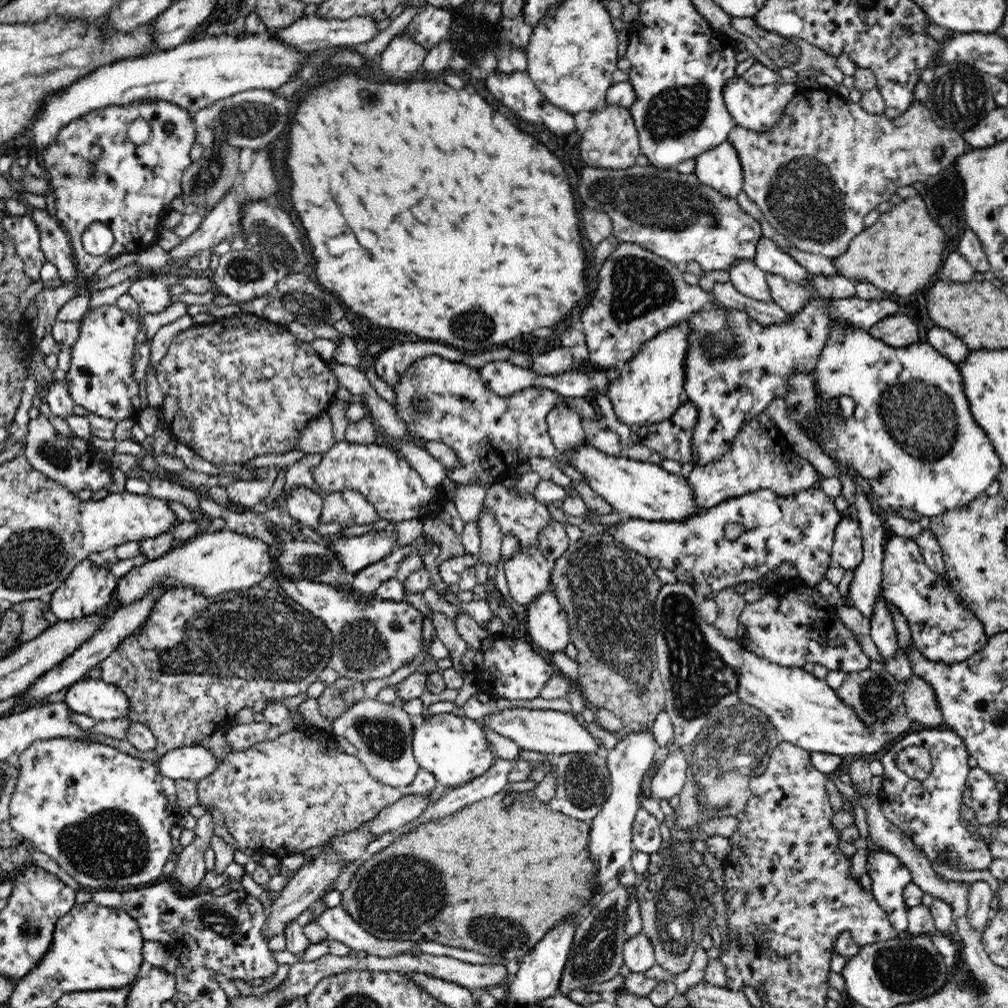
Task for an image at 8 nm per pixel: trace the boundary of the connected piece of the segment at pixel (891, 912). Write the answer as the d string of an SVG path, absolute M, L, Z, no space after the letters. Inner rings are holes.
M882 848L869 850L865 866L866 873L872 879L874 899L884 909L892 926L904 932L908 926L909 908L903 891L912 882L908 866L895 854Z

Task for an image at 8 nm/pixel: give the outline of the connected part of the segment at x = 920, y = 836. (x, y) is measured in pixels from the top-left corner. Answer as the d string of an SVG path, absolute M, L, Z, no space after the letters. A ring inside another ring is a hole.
M947 727L922 729L906 733L892 742L877 756L884 767L882 775L881 807L889 822L906 833L929 862L934 860L958 871L989 869L992 854L986 843L976 839L961 822L961 807L968 778L968 750L964 739ZM907 747L924 748L931 757L931 774L922 781L909 778L896 767L895 756Z

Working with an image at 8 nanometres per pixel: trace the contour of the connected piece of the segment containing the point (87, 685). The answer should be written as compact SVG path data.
M83 677L66 688L64 702L73 713L86 714L96 720L114 720L114 718L126 718L128 716L128 697L112 683L102 679Z

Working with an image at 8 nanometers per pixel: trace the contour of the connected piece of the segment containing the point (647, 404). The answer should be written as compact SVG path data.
M684 321L656 338L648 340L644 346L614 374L608 382L605 394L610 399L614 413L625 425L649 425L670 418L685 400L684 356L689 326Z

